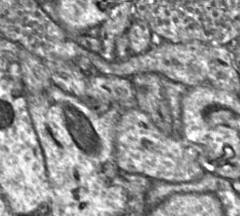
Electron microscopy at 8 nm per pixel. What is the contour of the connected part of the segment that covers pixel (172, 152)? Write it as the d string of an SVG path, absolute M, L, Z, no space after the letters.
M137 107L122 112L115 134L115 162L118 169L141 174L151 180L169 183L191 182L200 179L206 172L197 161L197 153L191 146L182 145L181 135L164 134Z

